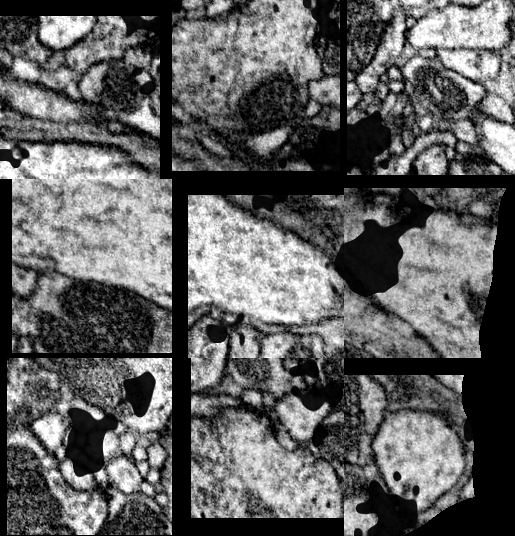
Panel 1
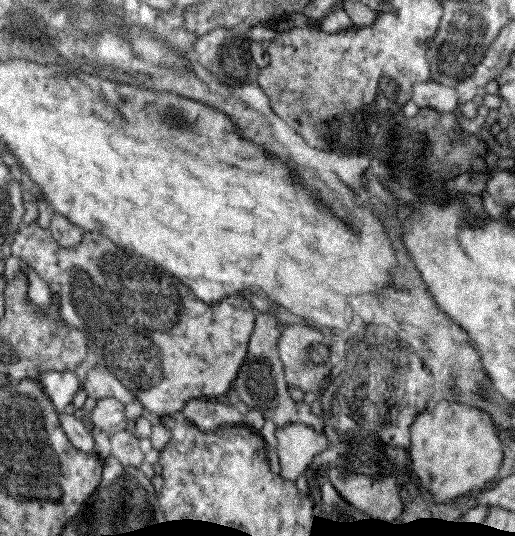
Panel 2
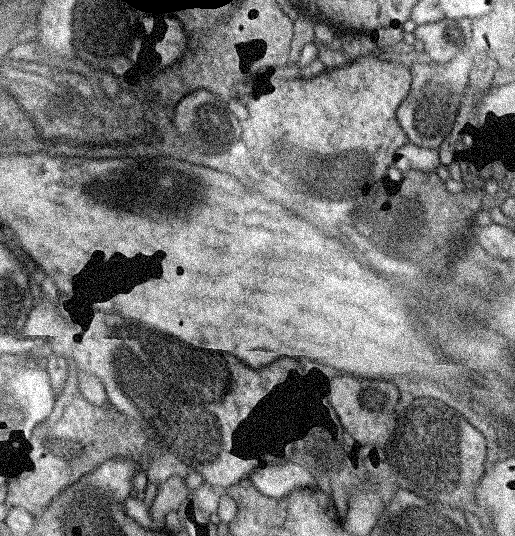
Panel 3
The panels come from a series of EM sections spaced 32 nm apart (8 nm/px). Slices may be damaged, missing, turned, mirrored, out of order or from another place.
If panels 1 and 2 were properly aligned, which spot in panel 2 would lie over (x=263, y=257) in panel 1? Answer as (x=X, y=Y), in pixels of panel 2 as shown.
(x=307, y=248)

